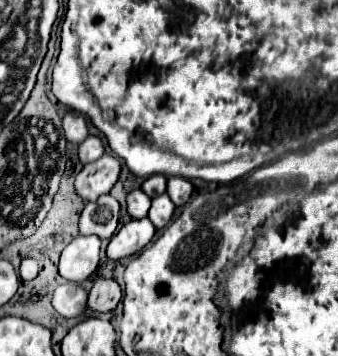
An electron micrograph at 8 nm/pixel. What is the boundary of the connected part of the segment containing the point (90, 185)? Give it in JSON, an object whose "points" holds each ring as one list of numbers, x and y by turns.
{"points":[[103,154,99,160,89,162,75,176,75,190,83,200,97,200,101,194,107,194,121,172,121,164,115,156]]}

